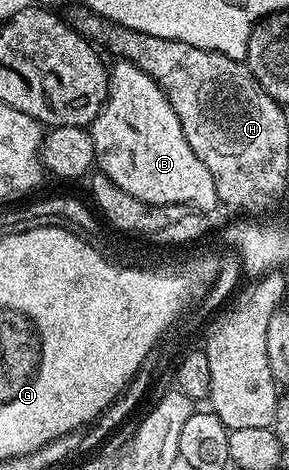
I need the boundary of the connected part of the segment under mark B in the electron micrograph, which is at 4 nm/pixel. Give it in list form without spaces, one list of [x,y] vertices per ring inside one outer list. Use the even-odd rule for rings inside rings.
[[[124,59],[110,64],[107,76],[107,100],[103,103],[103,108],[97,113],[97,117],[91,122],[89,130],[93,137],[95,162],[98,170],[102,174],[109,176],[118,187],[125,189],[125,193],[129,193],[133,197],[137,197],[141,201],[152,203],[153,205],[190,203],[191,206],[198,207],[204,213],[211,213],[214,207],[218,208],[220,206],[219,198],[217,197],[217,185],[213,185],[213,176],[209,174],[209,169],[205,169],[205,165],[201,165],[201,157],[197,157],[197,153],[193,153],[193,149],[189,149],[189,141],[185,141],[185,133],[181,129],[181,121],[177,121],[177,113],[173,113],[173,105],[169,105],[165,93],[157,85],[157,81],[153,81],[153,77],[149,77],[147,73],[141,69],[137,69],[137,65],[133,65]]]

